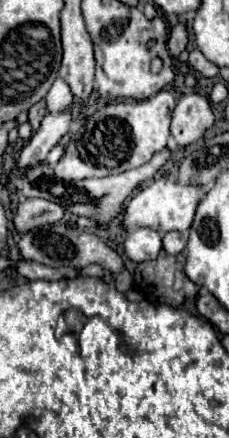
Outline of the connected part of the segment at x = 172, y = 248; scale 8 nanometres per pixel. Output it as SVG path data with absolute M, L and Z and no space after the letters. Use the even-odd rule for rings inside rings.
M166 232L162 236L162 248L168 254L180 254L186 248L186 238L180 232Z

